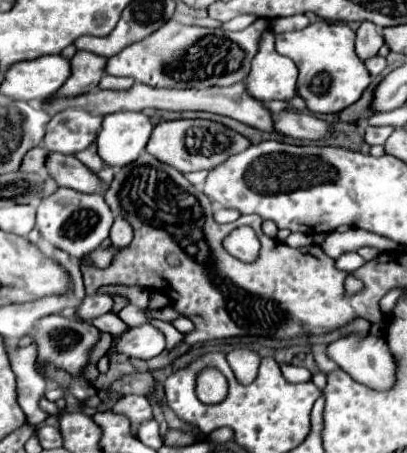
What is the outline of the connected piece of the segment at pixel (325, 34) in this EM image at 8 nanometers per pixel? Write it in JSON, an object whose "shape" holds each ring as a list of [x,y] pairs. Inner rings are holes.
{"shape":[[[317,20],[303,30],[275,34],[275,50],[289,56],[299,68],[297,94],[307,102],[311,112],[341,112],[357,102],[363,90],[371,84],[365,64],[355,54],[355,32],[347,24]]]}

